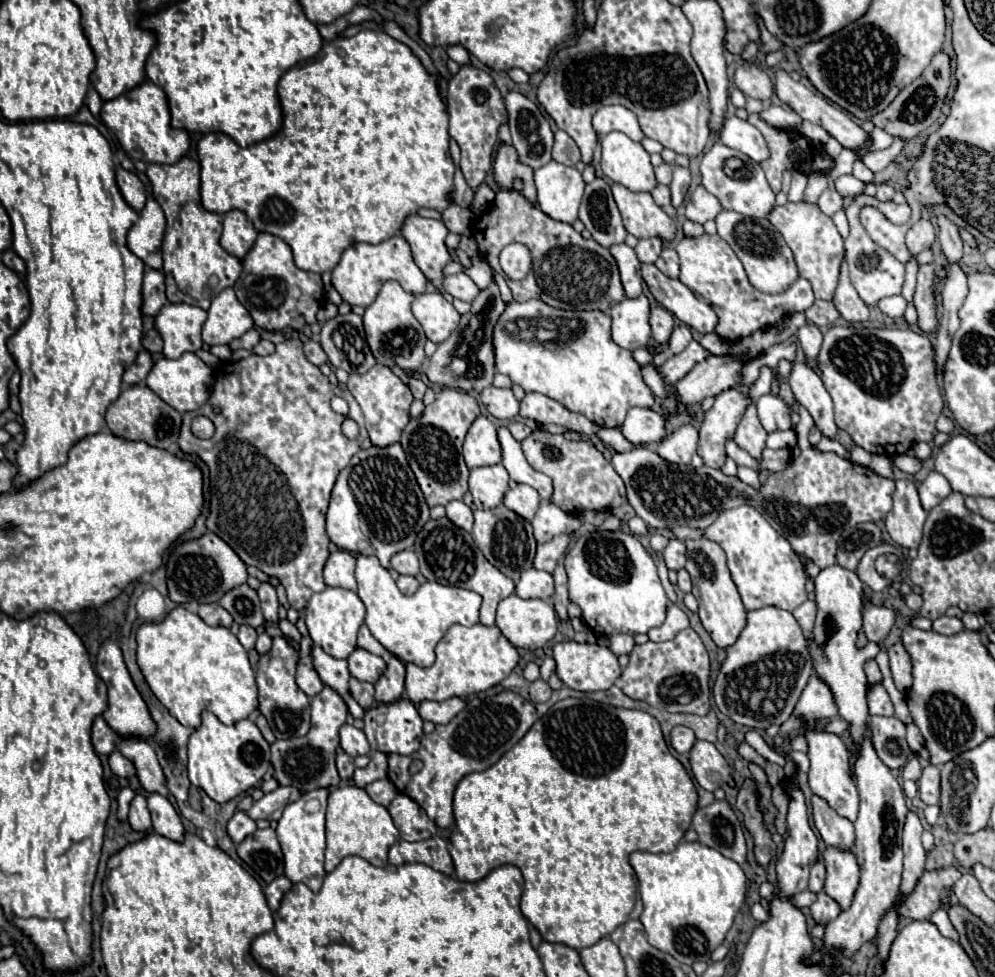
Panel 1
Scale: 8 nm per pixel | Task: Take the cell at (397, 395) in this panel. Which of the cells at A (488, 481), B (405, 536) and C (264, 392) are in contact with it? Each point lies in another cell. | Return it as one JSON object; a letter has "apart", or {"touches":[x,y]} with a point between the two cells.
{"A":"apart","B":{"touches":[385,446]},"C":{"touches":[359,407]}}

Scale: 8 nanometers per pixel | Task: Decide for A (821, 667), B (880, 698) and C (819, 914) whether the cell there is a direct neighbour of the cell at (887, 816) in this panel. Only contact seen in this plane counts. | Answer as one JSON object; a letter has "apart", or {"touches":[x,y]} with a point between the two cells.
{"A":{"touches":[848,731]},"B":"apart","C":{"touches":[833,919]}}

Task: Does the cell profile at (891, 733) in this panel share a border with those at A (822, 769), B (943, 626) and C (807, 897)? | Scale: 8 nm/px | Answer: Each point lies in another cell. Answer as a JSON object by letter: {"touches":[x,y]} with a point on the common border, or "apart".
{"A":"apart","B":"apart","C":"apart"}

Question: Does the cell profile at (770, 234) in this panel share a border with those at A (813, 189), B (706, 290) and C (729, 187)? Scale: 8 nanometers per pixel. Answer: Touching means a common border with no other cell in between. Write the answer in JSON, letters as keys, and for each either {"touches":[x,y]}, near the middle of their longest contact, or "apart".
{"A":"apart","B":{"touches":[746,273]},"C":{"touches":[743,214]}}

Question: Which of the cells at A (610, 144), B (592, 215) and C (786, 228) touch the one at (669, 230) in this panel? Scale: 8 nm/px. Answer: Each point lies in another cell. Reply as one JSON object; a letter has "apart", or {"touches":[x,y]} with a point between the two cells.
{"A":{"touches":[629,188]},"B":{"touches":[619,211]},"C":"apart"}

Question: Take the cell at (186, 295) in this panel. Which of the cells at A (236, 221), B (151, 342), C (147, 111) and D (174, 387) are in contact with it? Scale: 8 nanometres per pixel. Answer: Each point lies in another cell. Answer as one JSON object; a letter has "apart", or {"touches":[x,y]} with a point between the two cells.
{"A":{"touches":[221,244]},"B":"apart","C":{"touches":[167,163]},"D":"apart"}

